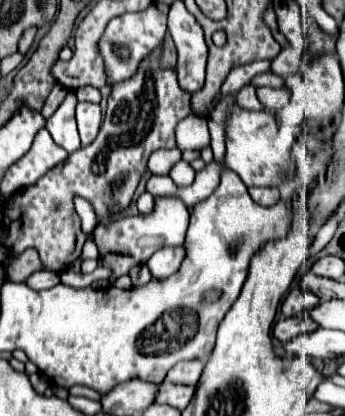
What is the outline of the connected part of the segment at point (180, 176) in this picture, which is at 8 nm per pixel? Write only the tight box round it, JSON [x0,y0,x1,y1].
[170,160,196,186]

